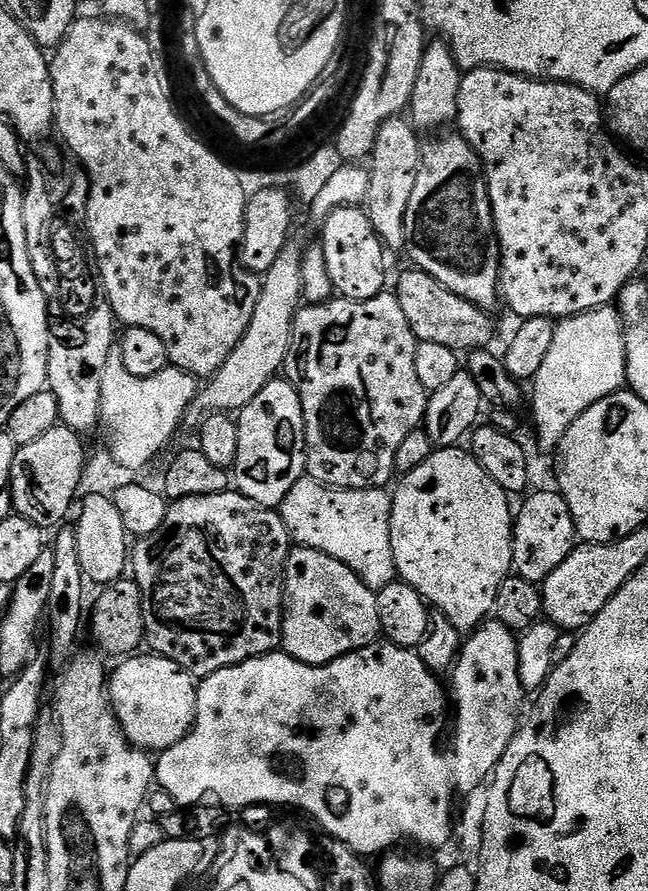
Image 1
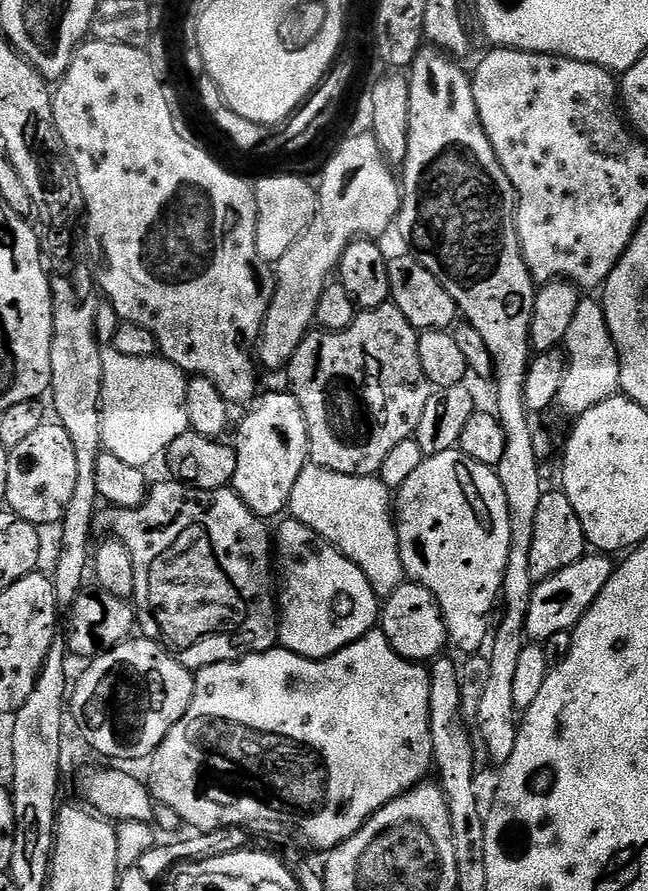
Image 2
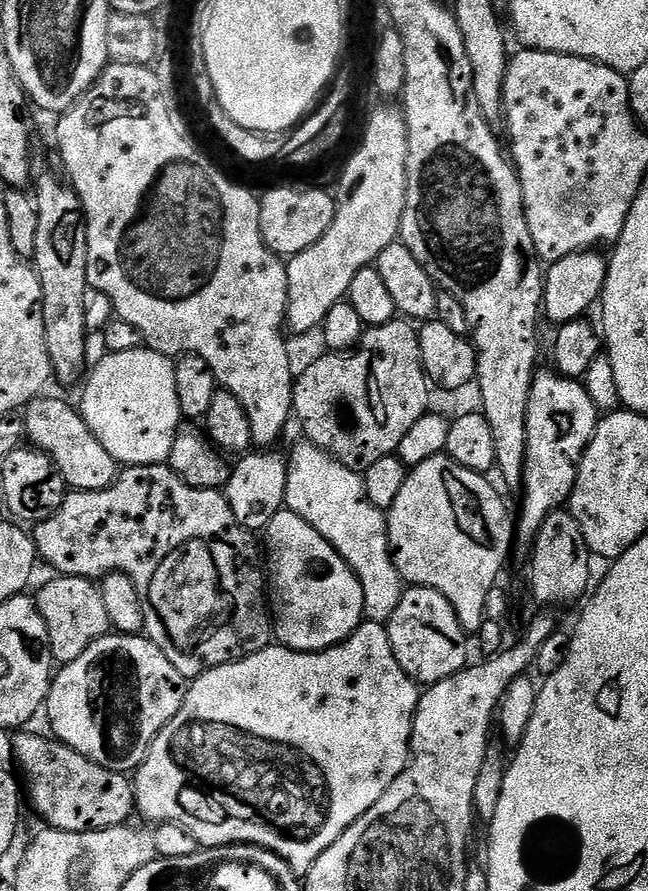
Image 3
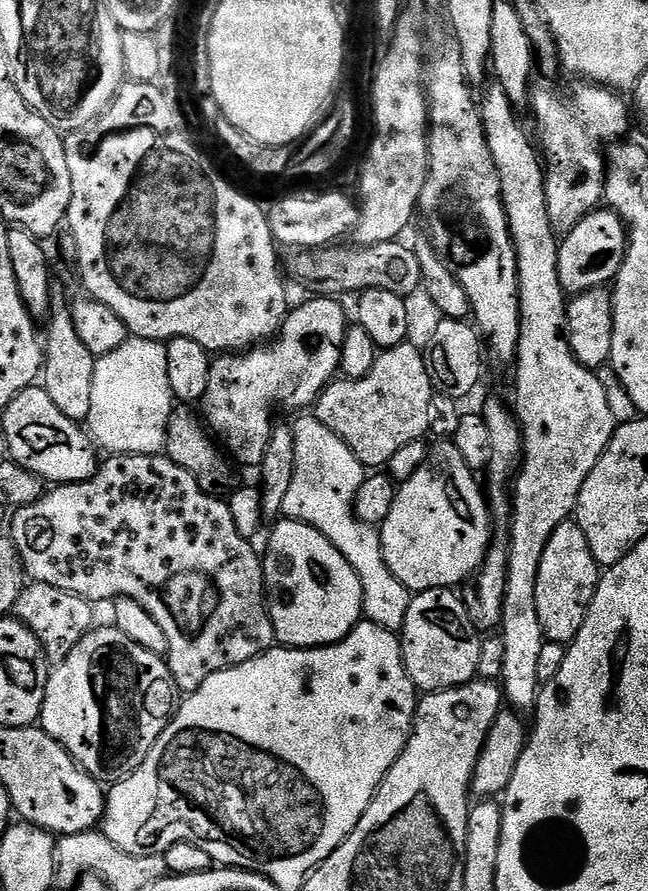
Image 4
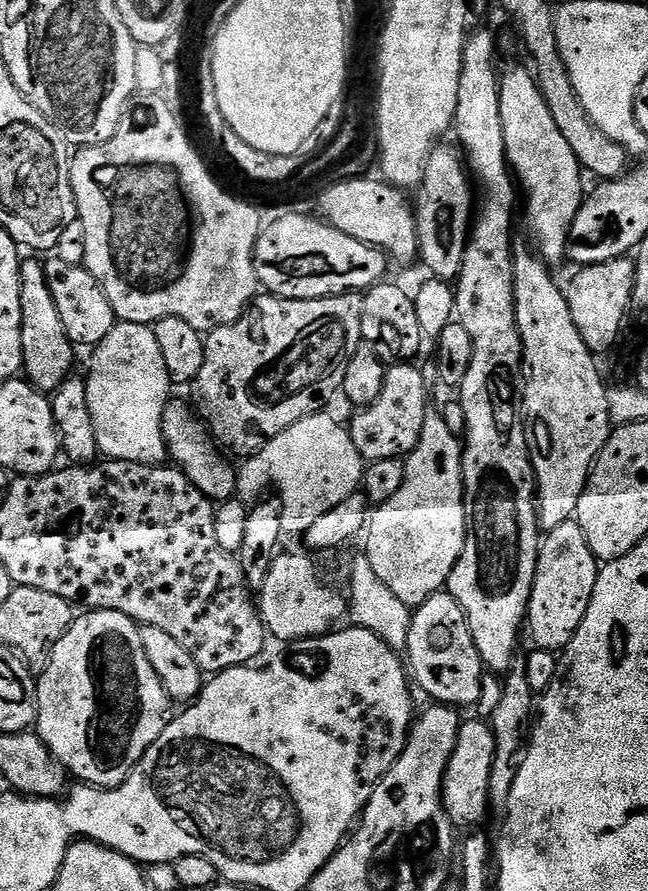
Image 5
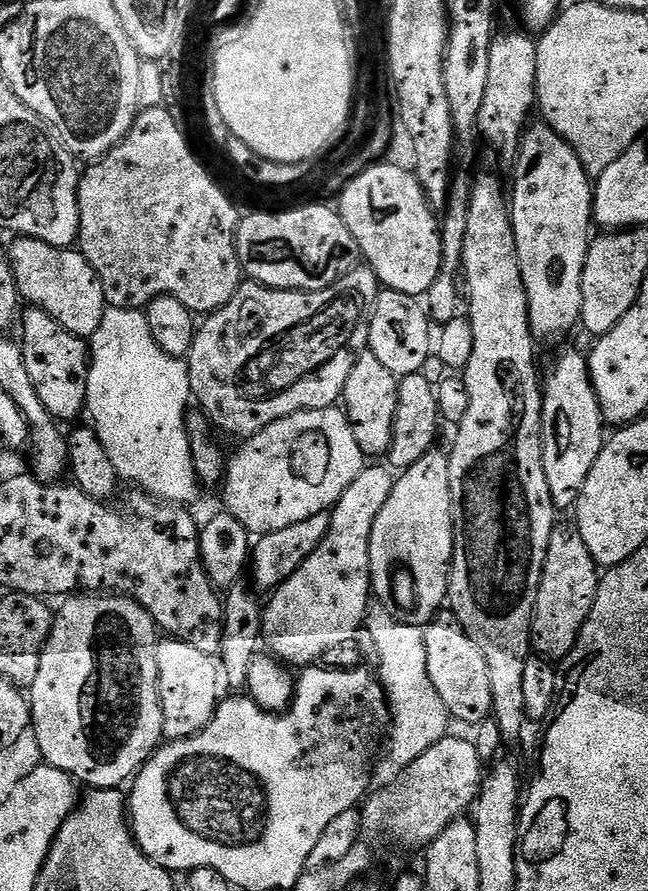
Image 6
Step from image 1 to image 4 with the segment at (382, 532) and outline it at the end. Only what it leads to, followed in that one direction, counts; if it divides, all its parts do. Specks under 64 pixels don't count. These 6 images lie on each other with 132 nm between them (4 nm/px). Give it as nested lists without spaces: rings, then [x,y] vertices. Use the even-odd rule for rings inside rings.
[[[304,414],[300,421],[295,421],[292,433],[294,434],[294,482],[290,482],[290,490],[286,493],[283,515],[290,520],[300,520],[304,524],[311,524],[319,530],[330,543],[337,548],[346,558],[347,562],[360,576],[362,594],[364,595],[363,619],[370,624],[377,624],[386,630],[399,633],[404,627],[406,610],[410,606],[413,593],[408,591],[407,586],[386,566],[384,547],[380,541],[379,531],[373,525],[362,522],[356,517],[356,495],[362,486],[366,475],[364,465],[358,462],[358,458],[315,415]]]

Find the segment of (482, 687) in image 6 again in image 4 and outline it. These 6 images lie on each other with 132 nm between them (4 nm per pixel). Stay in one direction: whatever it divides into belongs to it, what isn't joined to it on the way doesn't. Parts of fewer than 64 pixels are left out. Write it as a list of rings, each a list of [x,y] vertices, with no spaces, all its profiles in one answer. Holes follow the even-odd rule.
[[[431,588],[415,593],[406,610],[404,627],[398,635],[404,668],[421,693],[441,692],[477,679],[482,636],[474,626],[463,599],[453,589]]]

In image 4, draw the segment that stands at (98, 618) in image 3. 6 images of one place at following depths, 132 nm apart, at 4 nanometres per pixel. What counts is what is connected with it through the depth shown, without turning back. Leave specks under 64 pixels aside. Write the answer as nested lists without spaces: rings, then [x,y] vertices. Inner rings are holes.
[[[28,582],[18,594],[18,602],[14,602],[11,615],[21,620],[35,634],[38,642],[42,642],[49,665],[55,666],[64,664],[66,658],[70,658],[70,650],[74,650],[85,634],[92,631],[92,608],[93,605],[78,594],[58,590],[58,586]]]

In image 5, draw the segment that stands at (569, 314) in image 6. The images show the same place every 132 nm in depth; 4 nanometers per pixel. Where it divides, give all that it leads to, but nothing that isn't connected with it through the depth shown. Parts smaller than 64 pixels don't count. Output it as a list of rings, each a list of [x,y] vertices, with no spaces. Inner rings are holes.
[[[516,64],[501,71],[498,103],[502,105],[502,134],[506,137],[508,167],[522,189],[523,199],[524,196],[528,199],[528,220],[536,235],[535,247],[549,265],[557,266],[568,256],[572,223],[584,204],[585,173],[565,135],[558,130],[531,67]]]

